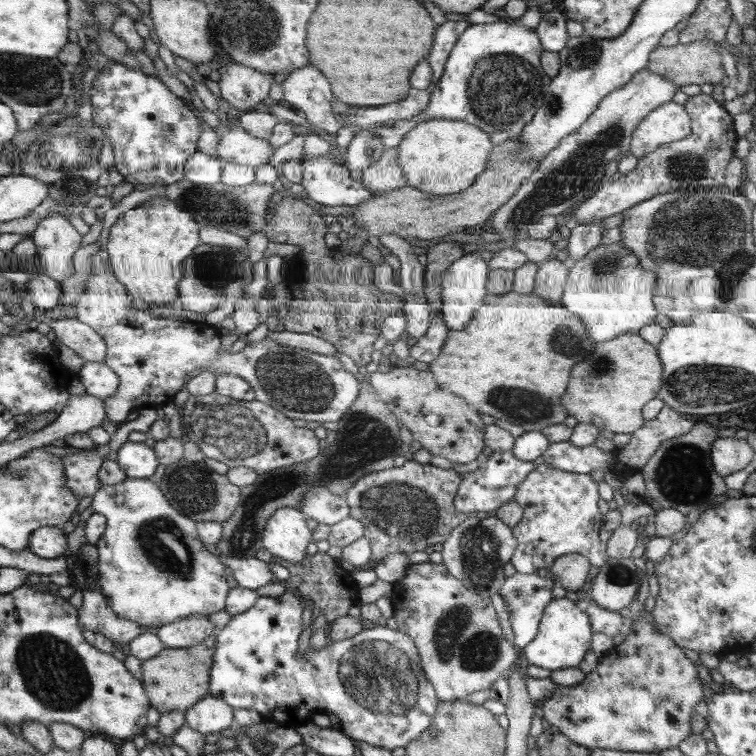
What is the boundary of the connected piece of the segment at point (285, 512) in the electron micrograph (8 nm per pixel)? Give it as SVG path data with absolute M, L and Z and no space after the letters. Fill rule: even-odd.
M291 507L278 508L268 518L261 538L261 546L283 561L299 564L305 558L305 544L311 532L305 526L303 513Z

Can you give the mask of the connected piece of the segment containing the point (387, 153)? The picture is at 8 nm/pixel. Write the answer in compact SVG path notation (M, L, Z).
M386 148L379 159L366 168L361 184L370 192L389 192L406 185L405 177L397 165L397 148Z

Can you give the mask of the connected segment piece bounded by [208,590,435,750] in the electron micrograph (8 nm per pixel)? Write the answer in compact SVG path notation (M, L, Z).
M287 590L283 595L277 596L276 598L260 596L256 599L253 607L239 615L231 617L227 625L220 631L217 631L214 636L216 640L216 652L213 653L208 694L223 700L233 710L253 710L275 724L288 725L291 728L297 728L297 726L303 726L303 724L311 722L314 714L327 715L331 713L339 719L340 730L354 742L365 741L367 744L377 745L387 750L404 748L407 743L412 742L413 739L416 739L425 732L425 728L431 722L431 716L435 714L434 688L430 682L427 682L427 677L424 675L423 665L420 663L420 656L417 653L416 646L413 645L413 642L405 634L399 632L397 629L393 630L383 626L361 629L359 634L355 634L352 638L335 642L331 642L330 640L329 643L319 650L314 650L308 646L304 650L301 658L295 660L295 632L299 632L299 616L301 616L301 604Z

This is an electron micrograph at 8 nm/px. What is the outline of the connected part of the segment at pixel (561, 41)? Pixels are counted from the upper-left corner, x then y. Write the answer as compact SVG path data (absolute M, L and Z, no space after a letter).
M559 6L542 13L533 30L540 39L542 49L547 52L559 52L569 38L565 32L566 16Z

